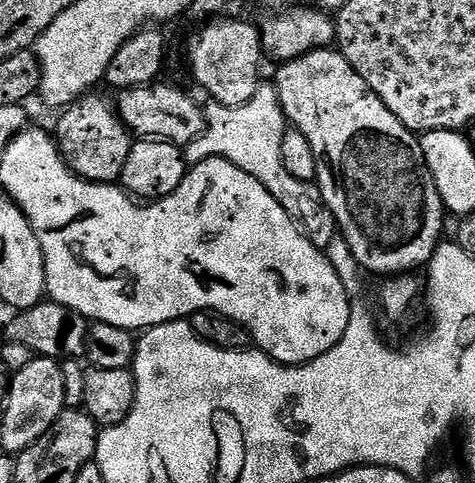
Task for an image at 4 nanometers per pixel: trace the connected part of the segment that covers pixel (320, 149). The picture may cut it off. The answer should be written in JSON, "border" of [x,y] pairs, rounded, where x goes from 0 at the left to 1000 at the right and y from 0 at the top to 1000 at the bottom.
{"border":[[[705,99],[659,101],[644,114],[596,128],[583,143],[589,145],[581,151],[577,182],[604,257],[617,267],[629,267],[636,280],[644,280],[644,296],[653,296],[653,313],[661,313],[661,329],[665,331],[663,381],[674,385],[674,402],[682,422],[703,445],[714,489],[722,491],[724,501],[737,511],[752,549],[758,551],[760,559],[773,563],[777,557],[783,565],[817,565],[808,569],[859,569],[876,561],[867,557],[880,555],[882,549],[884,555],[899,551],[920,507],[928,505],[933,491],[926,489],[935,482],[939,435],[922,404],[922,387],[914,387],[914,371],[897,346],[897,329],[888,321],[888,304],[884,302],[884,284],[867,269],[857,267],[834,244],[829,230],[821,230],[821,222],[813,222],[813,213],[804,213],[804,205],[796,205],[796,197],[787,197],[787,188],[775,182],[771,164],[762,164],[762,155],[754,155],[754,147],[745,147],[745,139],[737,139],[733,124]]]}

